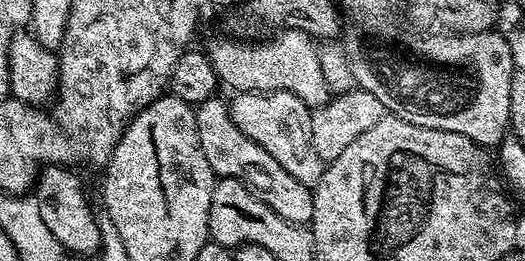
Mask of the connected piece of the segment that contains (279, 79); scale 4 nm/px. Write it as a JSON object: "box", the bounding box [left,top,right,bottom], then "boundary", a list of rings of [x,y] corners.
{"box":[206,29,330,109],"boundary":[[[287,29],[275,32],[265,43],[256,43],[251,47],[251,42],[240,37],[227,37],[220,39],[217,43],[212,43],[206,47],[208,60],[212,63],[212,68],[216,70],[217,78],[221,84],[233,87],[233,92],[243,93],[254,91],[257,93],[267,93],[269,91],[285,91],[294,97],[298,97],[309,107],[315,109],[328,102],[330,90],[324,83],[322,66],[319,61],[319,50],[312,36],[305,31],[289,31]]]}

